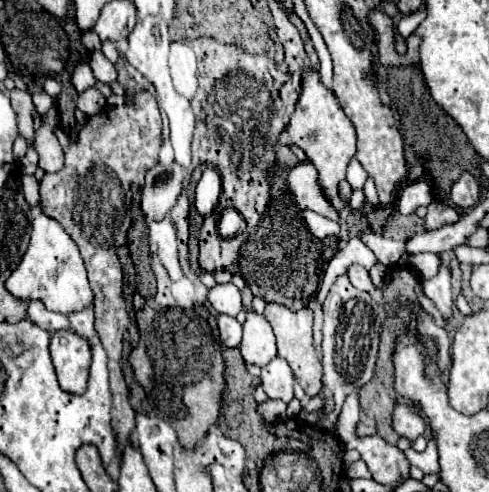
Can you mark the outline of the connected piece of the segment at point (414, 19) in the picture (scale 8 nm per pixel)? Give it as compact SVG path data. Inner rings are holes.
M422 9L401 19L397 25L398 33L406 40L425 19L427 12Z

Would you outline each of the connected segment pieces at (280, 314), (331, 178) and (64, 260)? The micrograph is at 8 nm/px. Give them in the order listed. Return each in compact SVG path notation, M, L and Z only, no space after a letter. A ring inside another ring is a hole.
M266 303L264 309L266 321L272 325L274 335L276 335L276 347L278 347L278 357L286 359L288 365L294 371L296 381L304 389L308 397L314 397L322 389L322 365L318 361L318 355L312 347L312 311L310 309L300 309L300 311L290 311L284 305L278 303Z
M318 71L304 73L302 92L296 106L296 113L288 125L288 135L292 143L298 145L306 153L310 163L316 167L318 185L322 187L324 197L340 213L346 207L344 199L340 197L340 183L346 179L346 167L356 153L356 131L352 129L352 123L340 109L334 95L320 83Z
M36 215L32 221L30 245L20 261L20 265L12 271L6 281L6 289L12 297L22 301L40 299L46 309L70 315L74 311L82 311L92 305L92 289L86 279L84 261L76 243L62 229L62 225L46 215Z

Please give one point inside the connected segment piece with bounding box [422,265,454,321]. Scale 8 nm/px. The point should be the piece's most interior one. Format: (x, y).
(438, 289)

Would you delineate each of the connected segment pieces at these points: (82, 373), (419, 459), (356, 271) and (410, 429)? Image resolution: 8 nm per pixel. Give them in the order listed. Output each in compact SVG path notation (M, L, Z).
M56 331L50 339L50 355L60 387L66 393L82 395L90 369L88 341L72 331Z
M434 441L427 444L425 451L419 453L414 451L412 447L408 447L404 451L404 455L408 457L411 465L416 465L422 469L424 474L437 474L439 471L438 451Z
M350 265L348 267L348 277L350 277L350 283L360 291L374 289L374 285L372 285L372 281L368 277L368 271L364 267L360 267L360 265Z
M404 403L404 405L396 405L394 417L392 417L392 427L400 437L406 437L410 443L414 443L424 433L426 421L416 407Z

